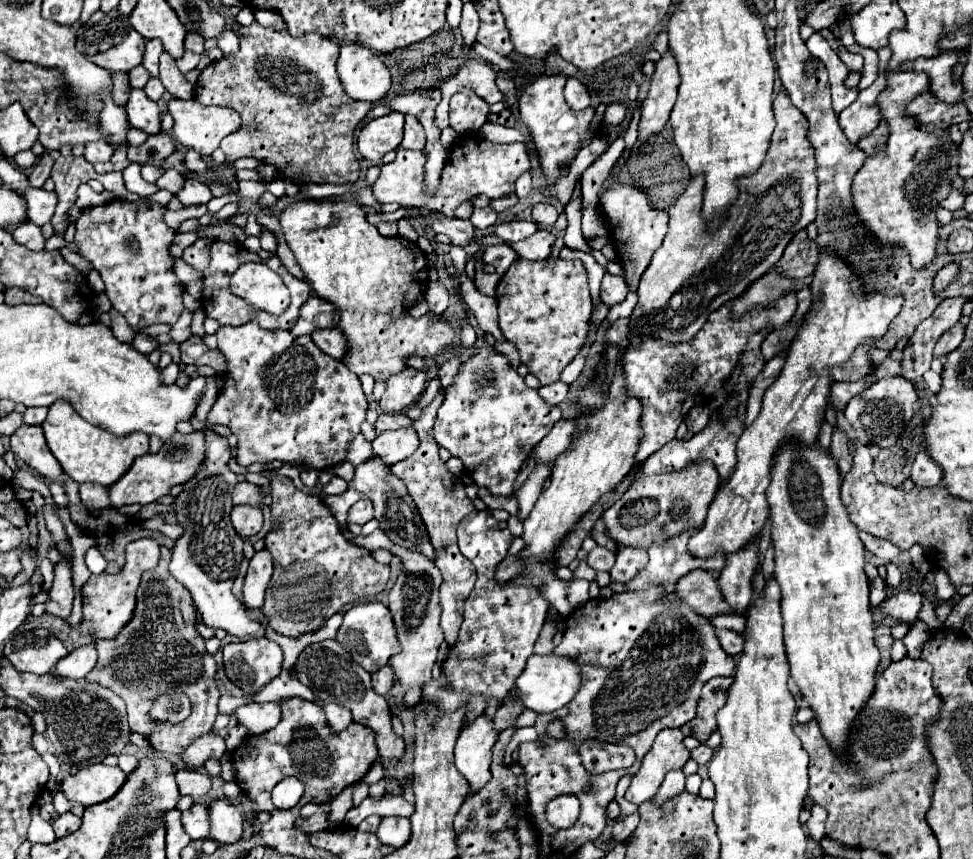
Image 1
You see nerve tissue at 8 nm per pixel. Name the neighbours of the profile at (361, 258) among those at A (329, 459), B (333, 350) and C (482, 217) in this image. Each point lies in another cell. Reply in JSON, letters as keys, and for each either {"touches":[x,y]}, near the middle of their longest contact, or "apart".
{"A":{"touches":[349,368]},"B":{"touches":[345,341]},"C":"apart"}

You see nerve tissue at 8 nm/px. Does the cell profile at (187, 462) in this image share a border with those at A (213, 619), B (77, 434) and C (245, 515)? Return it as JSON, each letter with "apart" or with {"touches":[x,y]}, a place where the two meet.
{"A":{"touches":[203,460]},"B":{"touches":[128,469]},"C":"apart"}

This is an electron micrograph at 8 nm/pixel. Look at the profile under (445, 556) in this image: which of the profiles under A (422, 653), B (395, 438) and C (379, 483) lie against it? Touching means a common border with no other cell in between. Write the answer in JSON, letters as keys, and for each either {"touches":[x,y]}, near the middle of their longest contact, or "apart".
{"A":{"touches":[439,600]},"B":{"touches":[413,452]},"C":{"touches":[413,501]}}

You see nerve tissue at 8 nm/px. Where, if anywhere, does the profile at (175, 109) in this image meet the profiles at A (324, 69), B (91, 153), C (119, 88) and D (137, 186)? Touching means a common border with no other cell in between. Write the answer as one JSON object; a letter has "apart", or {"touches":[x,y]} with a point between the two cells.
{"A":{"touches":[225,107]},"B":"apart","C":"apart","D":"apart"}

